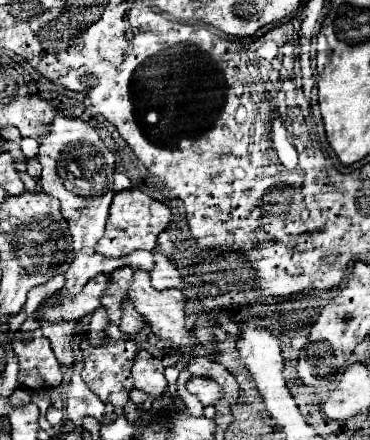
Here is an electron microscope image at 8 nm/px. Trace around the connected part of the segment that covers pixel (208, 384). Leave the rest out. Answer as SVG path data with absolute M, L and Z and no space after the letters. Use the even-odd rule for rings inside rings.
M193 378L187 380L187 390L199 398L203 406L213 406L221 396L221 386L209 378Z

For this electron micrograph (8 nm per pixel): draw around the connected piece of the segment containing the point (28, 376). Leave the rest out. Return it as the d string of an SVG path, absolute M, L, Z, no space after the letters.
M35 318L25 320L19 332L13 334L13 350L19 358L19 384L31 390L55 388L63 380L63 368L59 366L51 344L41 334L41 326Z

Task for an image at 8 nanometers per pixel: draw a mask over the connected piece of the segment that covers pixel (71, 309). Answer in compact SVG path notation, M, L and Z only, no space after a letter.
M97 274L95 278L91 278L83 290L77 296L69 296L65 294L65 298L61 300L59 306L45 306L43 318L49 322L57 322L57 320L79 320L85 314L93 312L99 308L99 296L101 290L105 290L105 286L109 284L109 276L107 274Z

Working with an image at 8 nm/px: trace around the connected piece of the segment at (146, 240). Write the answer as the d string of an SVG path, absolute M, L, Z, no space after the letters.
M137 188L117 192L113 196L113 202L111 202L111 208L109 208L105 234L97 242L95 250L99 254L111 256L111 258L119 258L119 256L131 254L135 250L153 250L157 246L157 236L167 228L169 220L171 220L169 208L163 202L153 200L145 192L141 192Z

